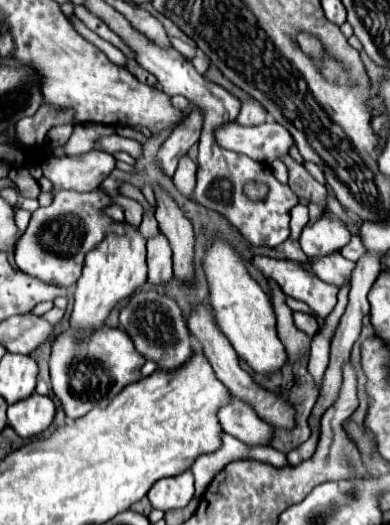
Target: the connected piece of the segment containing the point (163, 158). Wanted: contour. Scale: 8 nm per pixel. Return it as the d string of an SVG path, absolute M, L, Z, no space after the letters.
M193 109L187 115L187 119L179 127L175 127L171 135L163 141L163 145L155 155L155 163L163 175L173 177L179 157L183 157L189 151L189 147L199 141L201 127L203 127L203 115L199 113L199 109Z

